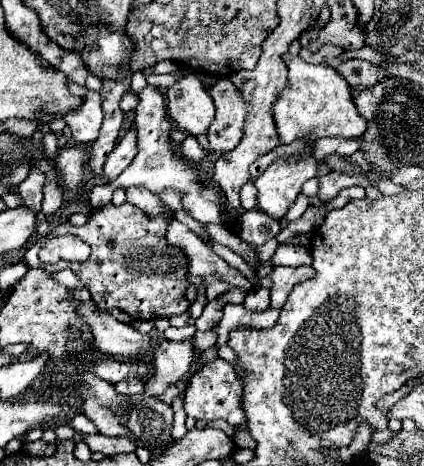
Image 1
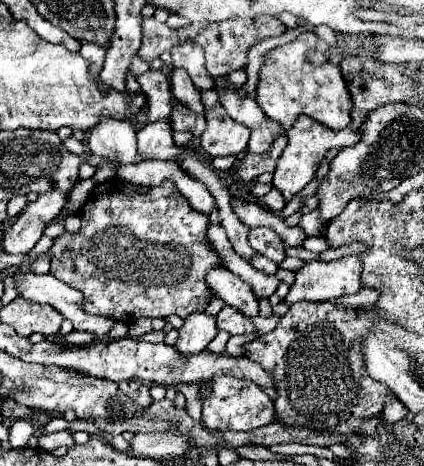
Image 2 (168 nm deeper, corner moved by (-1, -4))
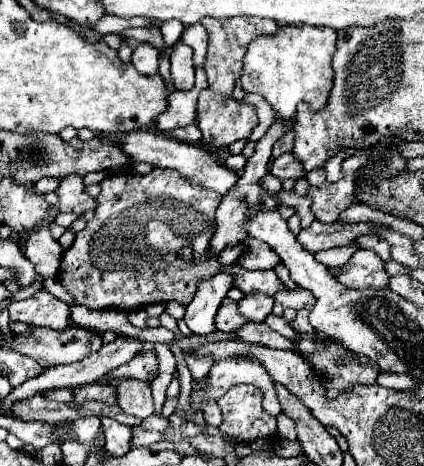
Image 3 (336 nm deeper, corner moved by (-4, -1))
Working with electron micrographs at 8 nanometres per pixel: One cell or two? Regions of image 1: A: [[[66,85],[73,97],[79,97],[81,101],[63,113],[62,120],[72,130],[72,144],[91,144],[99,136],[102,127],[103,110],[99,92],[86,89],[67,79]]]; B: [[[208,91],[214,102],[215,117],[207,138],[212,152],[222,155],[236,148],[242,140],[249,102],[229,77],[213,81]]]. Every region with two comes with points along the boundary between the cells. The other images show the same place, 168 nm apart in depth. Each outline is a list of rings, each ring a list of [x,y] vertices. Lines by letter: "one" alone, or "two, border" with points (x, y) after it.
A: one
B: one

